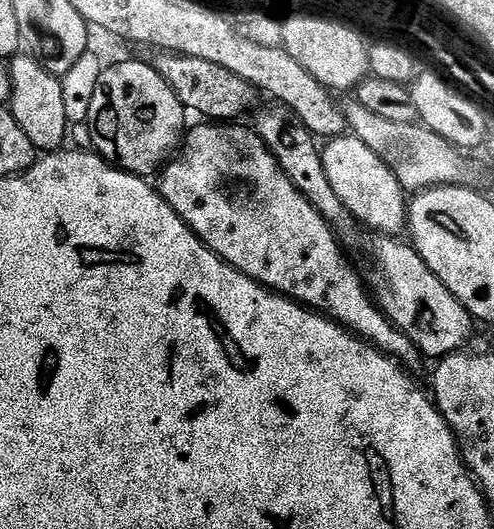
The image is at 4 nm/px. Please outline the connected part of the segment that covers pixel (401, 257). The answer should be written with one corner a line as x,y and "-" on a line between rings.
395,236
372,237
369,248
373,251
373,284
371,292
385,317
416,346
422,357
440,358
462,351
473,336
475,321
455,294
439,282
439,278
423,262
412,243

